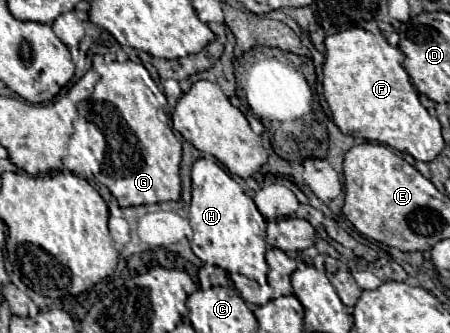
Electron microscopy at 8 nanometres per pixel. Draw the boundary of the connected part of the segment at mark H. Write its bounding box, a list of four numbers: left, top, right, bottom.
[188,159,268,285]

